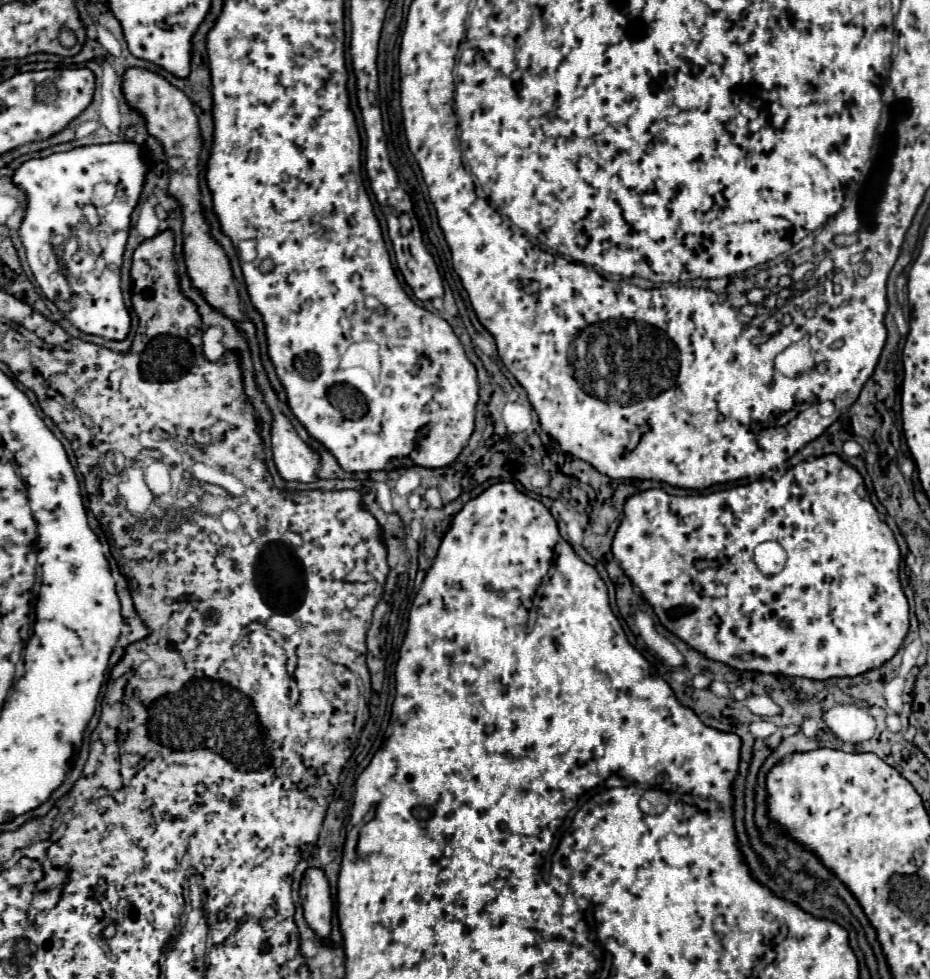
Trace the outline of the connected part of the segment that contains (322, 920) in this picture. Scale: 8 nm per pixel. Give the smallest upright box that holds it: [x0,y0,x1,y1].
[300,869,332,943]

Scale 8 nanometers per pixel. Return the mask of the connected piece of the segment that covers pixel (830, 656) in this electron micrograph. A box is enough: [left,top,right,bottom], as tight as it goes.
[612,455,908,681]

